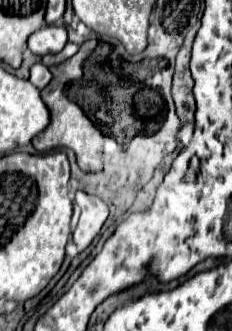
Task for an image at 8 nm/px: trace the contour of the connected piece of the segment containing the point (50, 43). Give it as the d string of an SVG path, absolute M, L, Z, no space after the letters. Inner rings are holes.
M44 24L40 30L36 30L30 38L28 38L28 48L38 54L56 54L64 48L64 44L68 42L66 38L66 28L62 24Z

